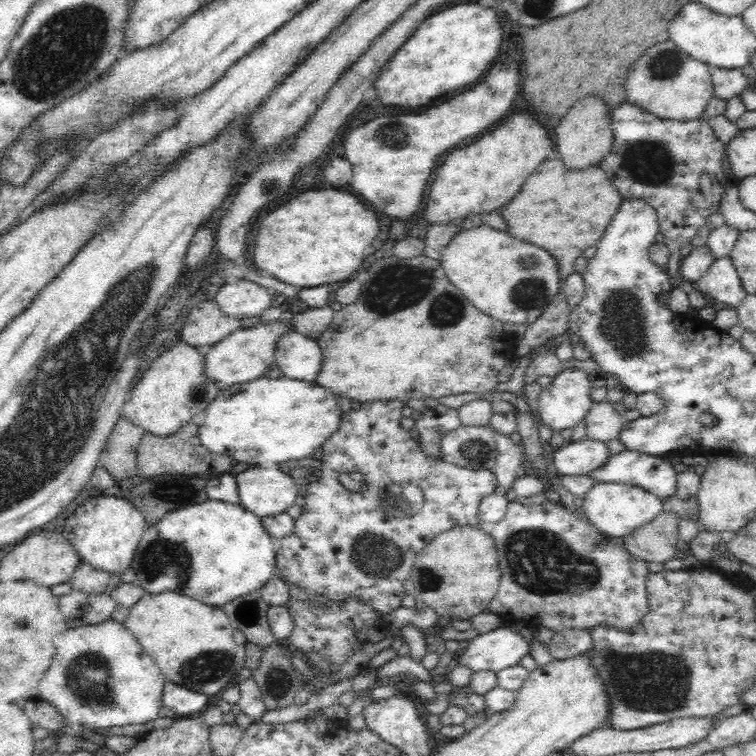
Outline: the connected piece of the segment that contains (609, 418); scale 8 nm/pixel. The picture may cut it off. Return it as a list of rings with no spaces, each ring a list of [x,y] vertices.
[[[603,399],[600,402],[593,402],[592,409],[586,415],[586,438],[608,443],[617,439],[622,430],[624,420],[616,410],[613,403]]]

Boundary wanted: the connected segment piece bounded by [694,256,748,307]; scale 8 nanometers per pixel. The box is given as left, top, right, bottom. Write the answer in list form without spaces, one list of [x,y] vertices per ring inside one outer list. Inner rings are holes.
[[[729,256],[717,258],[694,282],[694,288],[733,307],[737,307],[748,295]]]

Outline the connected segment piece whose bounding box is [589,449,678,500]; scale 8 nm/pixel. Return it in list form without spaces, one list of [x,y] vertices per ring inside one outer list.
[[[627,449],[620,454],[614,454],[608,458],[608,462],[599,469],[590,472],[590,477],[595,482],[614,482],[626,485],[640,486],[647,492],[654,494],[657,498],[666,500],[676,494],[677,473],[672,464],[674,457],[659,457],[658,455],[648,455]]]

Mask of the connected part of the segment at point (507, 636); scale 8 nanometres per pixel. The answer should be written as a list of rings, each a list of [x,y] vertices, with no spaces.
[[[498,627],[492,631],[478,634],[469,640],[469,643],[464,651],[455,655],[453,665],[467,666],[474,672],[479,670],[492,670],[498,672],[506,667],[518,665],[521,658],[529,654],[531,649],[531,642],[524,639],[522,635],[510,627]]]

